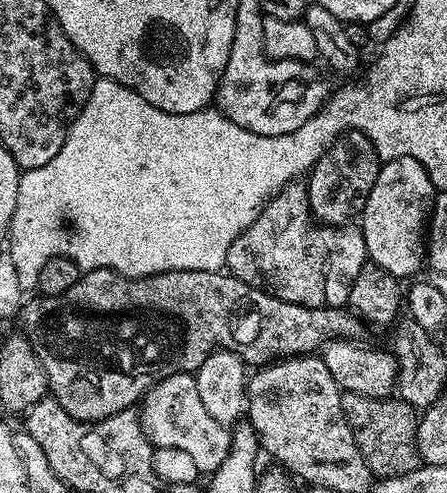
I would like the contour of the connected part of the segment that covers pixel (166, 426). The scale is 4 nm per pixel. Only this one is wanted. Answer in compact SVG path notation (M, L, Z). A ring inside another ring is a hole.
M173 373L156 382L140 402L142 430L155 447L177 447L196 463L199 474L212 475L228 459L231 430L208 415L196 391L194 373Z

